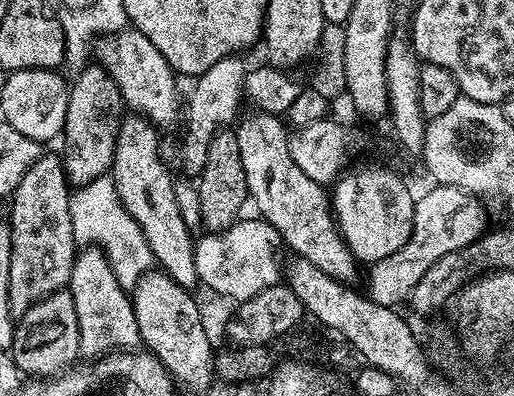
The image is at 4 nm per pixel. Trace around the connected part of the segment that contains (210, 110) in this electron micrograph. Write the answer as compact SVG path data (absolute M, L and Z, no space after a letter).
M252 48L246 52L230 54L227 58L217 60L213 68L198 75L191 86L191 95L185 98L185 118L187 114L187 131L181 134L178 161L183 162L182 173L198 176L205 168L208 159L210 141L223 127L230 127L240 117L239 102L244 101L243 81L249 72L265 65L262 49Z

